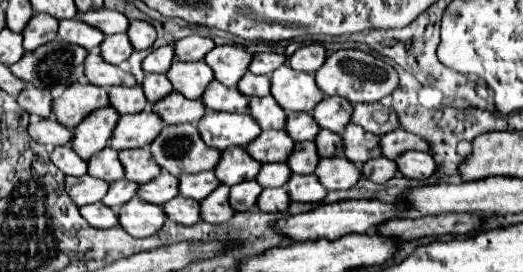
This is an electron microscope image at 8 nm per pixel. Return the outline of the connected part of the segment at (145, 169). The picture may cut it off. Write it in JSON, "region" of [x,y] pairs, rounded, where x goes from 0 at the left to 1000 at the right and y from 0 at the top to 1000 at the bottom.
{"region":[[[279,540],[268,548],[249,548],[249,555],[229,555],[226,585],[237,614],[237,651],[245,665],[256,665],[264,680],[291,665],[294,651],[306,643],[306,614],[291,592],[287,555]]]}

